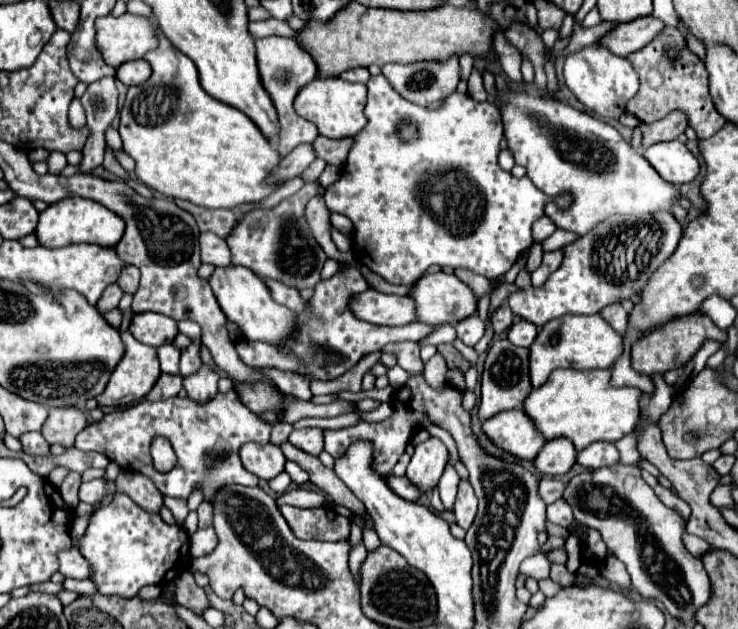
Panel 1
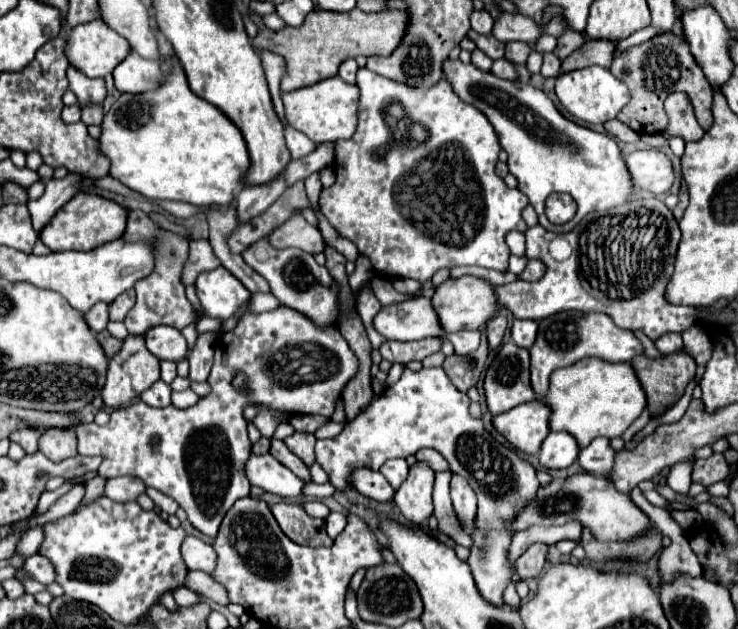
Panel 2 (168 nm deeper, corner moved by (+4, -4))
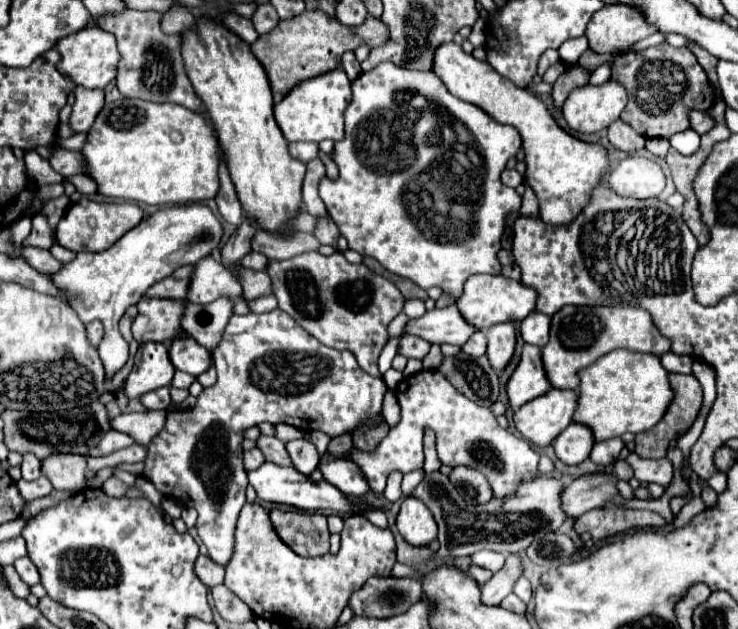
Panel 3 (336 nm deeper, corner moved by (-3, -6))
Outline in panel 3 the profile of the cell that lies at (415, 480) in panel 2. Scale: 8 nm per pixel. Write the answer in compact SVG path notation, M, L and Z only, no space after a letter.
M404 498L398 518L396 518L398 532L410 546L428 546L432 540L436 540L436 524L430 516L430 510L424 504L418 504L414 498Z

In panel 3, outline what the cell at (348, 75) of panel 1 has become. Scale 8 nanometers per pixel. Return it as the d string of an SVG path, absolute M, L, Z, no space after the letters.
M346 52L346 54L342 56L342 64L344 64L344 70L346 70L346 74L348 74L348 78L350 78L352 82L362 74L362 70L360 70L360 62L356 60L354 52Z

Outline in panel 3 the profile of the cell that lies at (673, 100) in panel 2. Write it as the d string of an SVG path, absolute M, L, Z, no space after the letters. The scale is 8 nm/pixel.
M694 110L694 112L690 112L690 126L698 134L706 134L708 130L712 130L714 118L710 116L710 112L698 112L698 110Z

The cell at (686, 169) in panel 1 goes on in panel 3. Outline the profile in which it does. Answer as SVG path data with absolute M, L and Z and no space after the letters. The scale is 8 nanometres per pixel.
M628 156L608 174L610 190L626 198L656 198L664 186L666 178L662 168L648 158Z

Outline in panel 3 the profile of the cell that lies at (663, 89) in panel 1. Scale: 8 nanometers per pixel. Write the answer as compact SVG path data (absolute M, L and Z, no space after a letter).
M670 44L650 46L640 52L628 52L614 56L584 52L580 62L586 70L594 72L602 64L612 66L612 80L628 92L628 104L622 110L622 120L630 124L638 134L646 138L672 138L676 132L686 130L686 118L690 110L710 110L714 104L714 88L698 64L696 56L688 48L674 48Z

